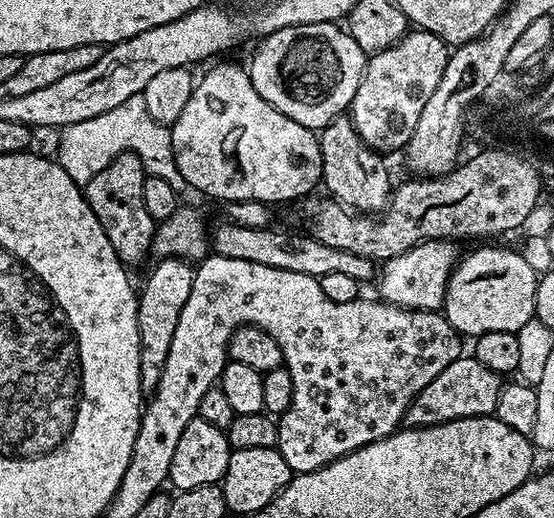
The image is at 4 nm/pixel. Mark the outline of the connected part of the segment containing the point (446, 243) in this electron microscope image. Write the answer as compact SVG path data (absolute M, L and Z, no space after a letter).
M435 239L414 245L406 253L398 253L398 257L383 260L378 278L375 280L379 298L385 303L393 303L399 307L409 307L415 311L440 311L444 306L444 294L448 288L448 278L461 258L457 244L450 239Z

